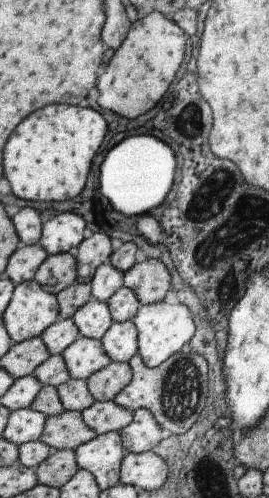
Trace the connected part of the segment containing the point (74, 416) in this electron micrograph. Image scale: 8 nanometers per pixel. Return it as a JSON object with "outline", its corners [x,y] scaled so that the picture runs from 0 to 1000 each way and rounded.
{"outline":[[[234,823],[223,831],[167,837],[167,853],[141,886],[193,904],[275,904],[353,876],[353,867],[301,841],[301,825]]]}

